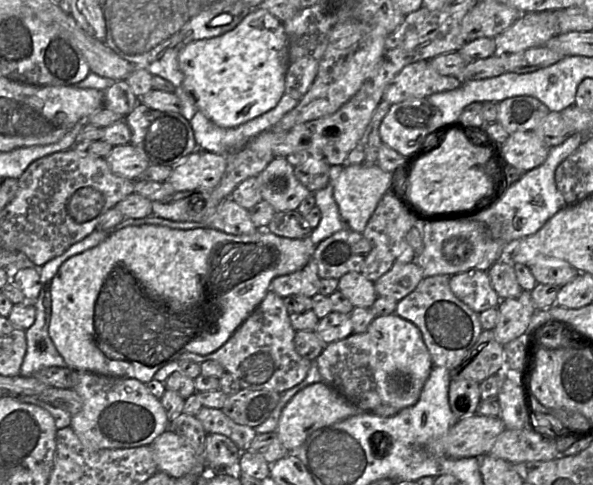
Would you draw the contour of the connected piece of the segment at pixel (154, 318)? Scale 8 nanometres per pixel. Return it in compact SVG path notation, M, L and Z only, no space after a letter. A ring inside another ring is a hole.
M154 225L128 226L118 230L99 245L69 258L60 266L51 284L49 336L65 360L67 367L72 371L88 371L112 377L134 378L146 384L154 379L153 377L159 369L178 360L183 353L207 355L219 349L263 301L272 280L302 269L312 259L315 249L316 245L310 238L280 237L267 230L249 235L231 235L211 228L178 230Z

